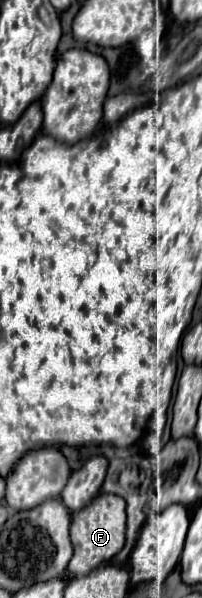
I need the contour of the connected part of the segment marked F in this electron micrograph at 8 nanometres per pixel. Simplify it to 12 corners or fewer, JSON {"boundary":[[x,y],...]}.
{"boundary":[[101,492],[71,518],[69,572],[85,576],[125,542],[125,500]]}

